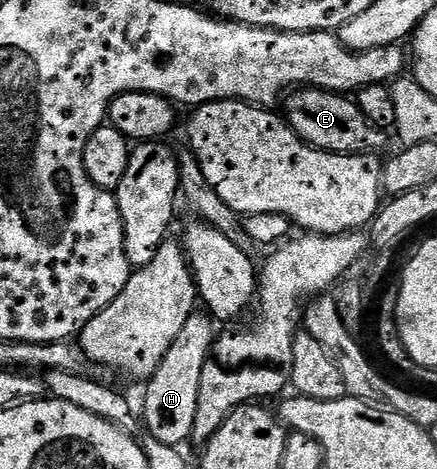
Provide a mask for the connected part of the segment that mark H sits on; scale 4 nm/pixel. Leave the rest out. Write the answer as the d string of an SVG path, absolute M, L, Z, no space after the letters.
M194 312L172 341L167 355L146 384L141 417L144 425L147 425L150 437L159 439L164 445L179 447L192 438L203 367L217 338L217 330L215 331L213 325L215 326L214 320L208 314Z

